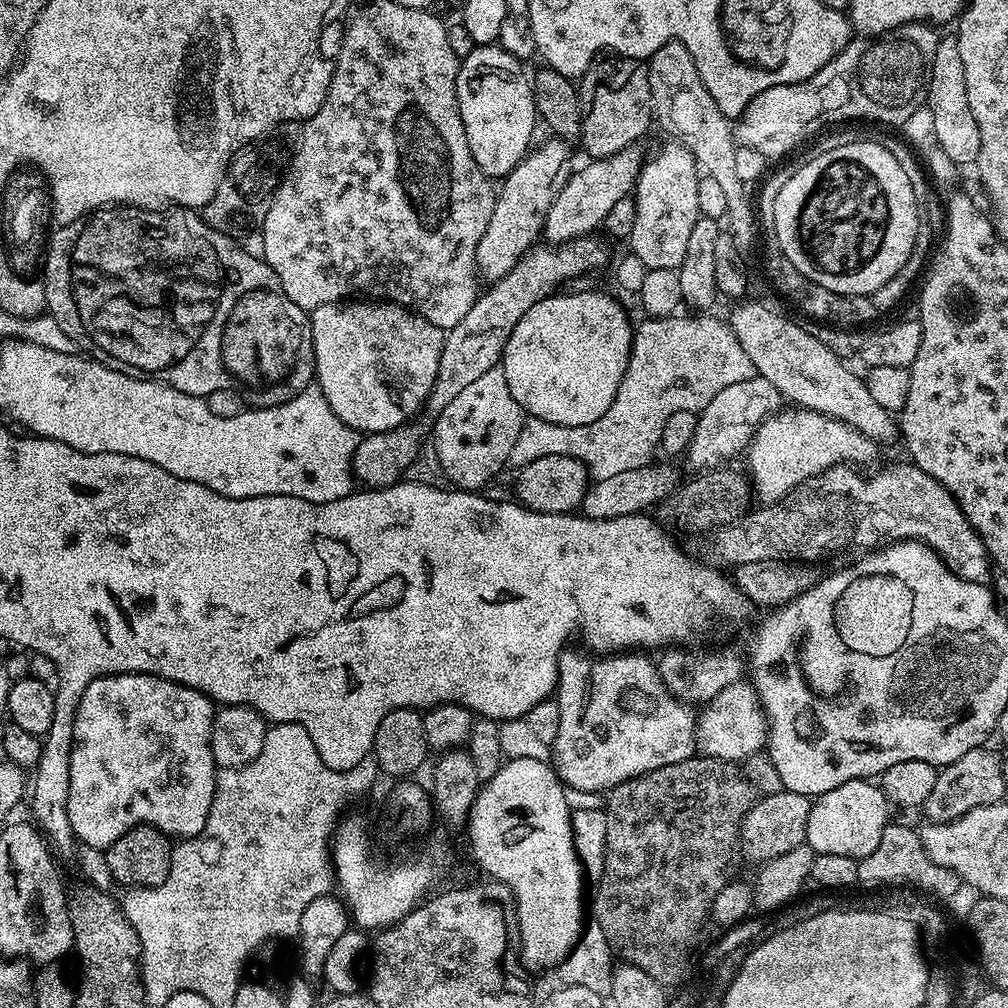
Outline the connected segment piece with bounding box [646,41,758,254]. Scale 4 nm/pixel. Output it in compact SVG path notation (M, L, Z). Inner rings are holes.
M679 41L666 43L659 48L646 64L648 72L648 81L650 82L652 114L657 127L659 126L668 134L671 139L677 143L684 144L691 151L697 165L703 170L703 173L714 179L714 182L720 184L721 189L725 192L726 210L726 232L732 236L736 243L739 253L747 254L752 248L752 227L757 227L758 216L754 211L754 204L748 201L746 186L738 177L738 170L735 169L734 154L737 145L732 133L732 126L729 119L724 116L714 98L710 96L705 84L702 82L701 75L698 74L697 66L694 64L690 52L686 50Z

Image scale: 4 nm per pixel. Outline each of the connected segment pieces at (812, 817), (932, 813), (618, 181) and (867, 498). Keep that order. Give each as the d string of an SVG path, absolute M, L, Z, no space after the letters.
M871 779L851 780L842 782L842 786L834 786L834 790L826 790L826 794L812 800L812 809L804 827L806 844L816 854L842 854L851 860L859 862L866 854L872 853L882 838L882 830L890 823L890 805L884 797L883 790Z
M981 746L970 750L970 754L962 754L954 762L943 765L934 778L934 786L930 790L930 798L922 806L927 819L933 824L948 824L952 820L965 816L978 806L999 804L1005 799L1006 785L1002 782L1001 757L987 752Z
M639 143L631 144L629 148L618 150L618 154L610 154L601 160L589 159L588 165L584 169L573 171L571 178L562 186L561 192L555 198L553 205L550 206L549 213L546 214L546 220L543 228L543 239L550 244L564 244L567 240L573 240L579 236L587 236L603 225L610 210L620 198L630 196L635 189L636 180L640 176L640 170L644 166L646 152L640 149Z
M911 462L903 463L882 469L870 480L852 464L836 464L818 474L824 484L816 484L816 492L809 495L832 496L832 492L840 492L840 496L856 500L856 508L864 508L864 512L868 512L868 516L864 516L864 524L872 524L872 540L876 540L876 536L922 536L930 541L930 546L954 575L966 582L987 585L990 573L988 551L956 499L939 482L930 478L926 470Z

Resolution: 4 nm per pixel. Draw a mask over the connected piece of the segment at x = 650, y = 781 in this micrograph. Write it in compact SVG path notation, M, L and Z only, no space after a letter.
M694 754L682 762L658 766L646 774L622 782L607 793L606 799L608 799L608 804L606 803L604 866L598 872L600 885L596 888L596 897L593 900L591 897L590 912L596 915L593 916L594 923L600 927L606 942L612 947L613 953L623 963L638 966L642 970L646 970L646 974L652 972L650 978L664 976L664 972L668 972L668 968L676 968L676 964L668 964L668 960L672 960L672 956L668 956L668 952L672 952L672 948L676 948L676 944L680 944L680 940L684 940L684 936L688 936L688 928L700 928L703 920L709 919L714 898L730 883L728 871L732 868L732 855L737 855L738 852L740 824L754 803L752 785L749 784L748 777L733 761Z

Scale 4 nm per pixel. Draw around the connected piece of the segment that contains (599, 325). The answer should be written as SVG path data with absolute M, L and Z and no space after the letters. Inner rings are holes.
M568 292L565 296L560 294L549 294L542 302L530 306L522 318L518 318L518 326L510 334L510 338L504 347L502 365L505 370L506 382L509 383L510 393L514 396L514 401L524 408L528 416L537 416L546 422L554 422L558 426L590 426L590 422L598 422L606 410L610 410L610 402L614 402L618 386L626 374L628 359L632 353L632 333L634 331L633 321L628 321L628 316L624 313L624 308L612 296L607 296L604 292Z

